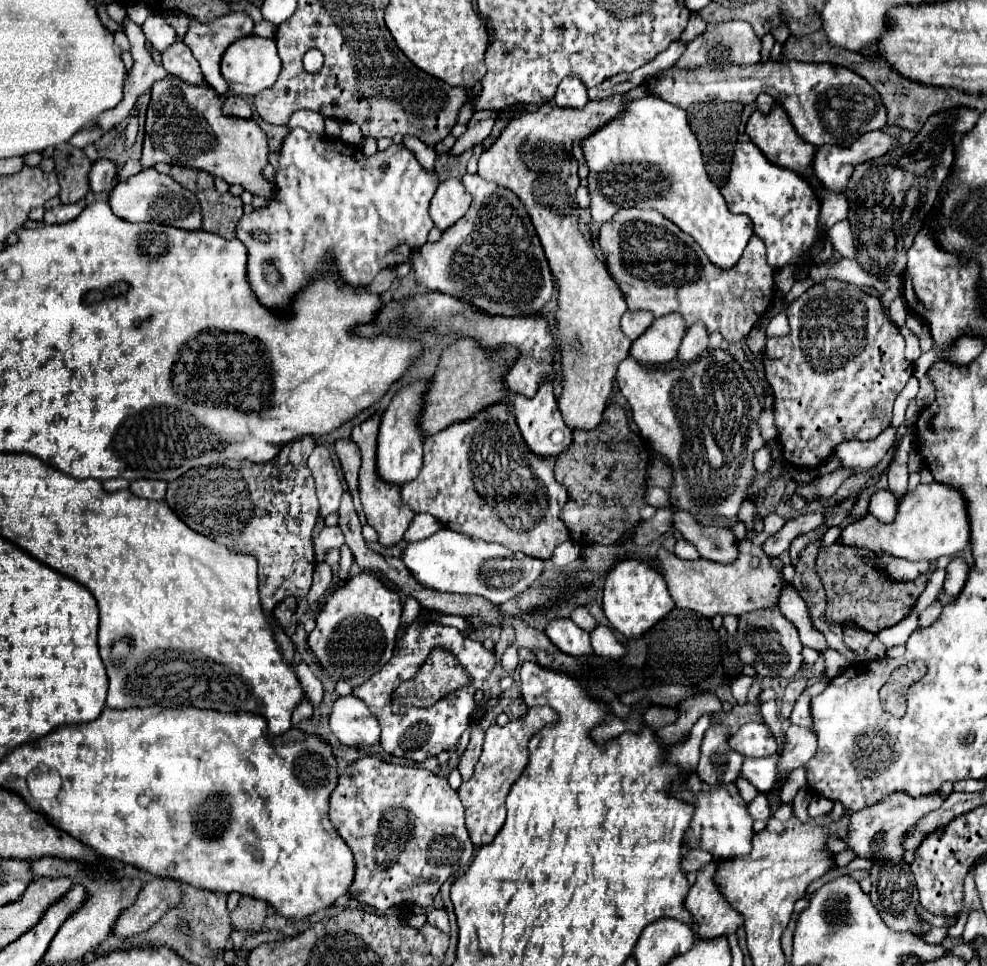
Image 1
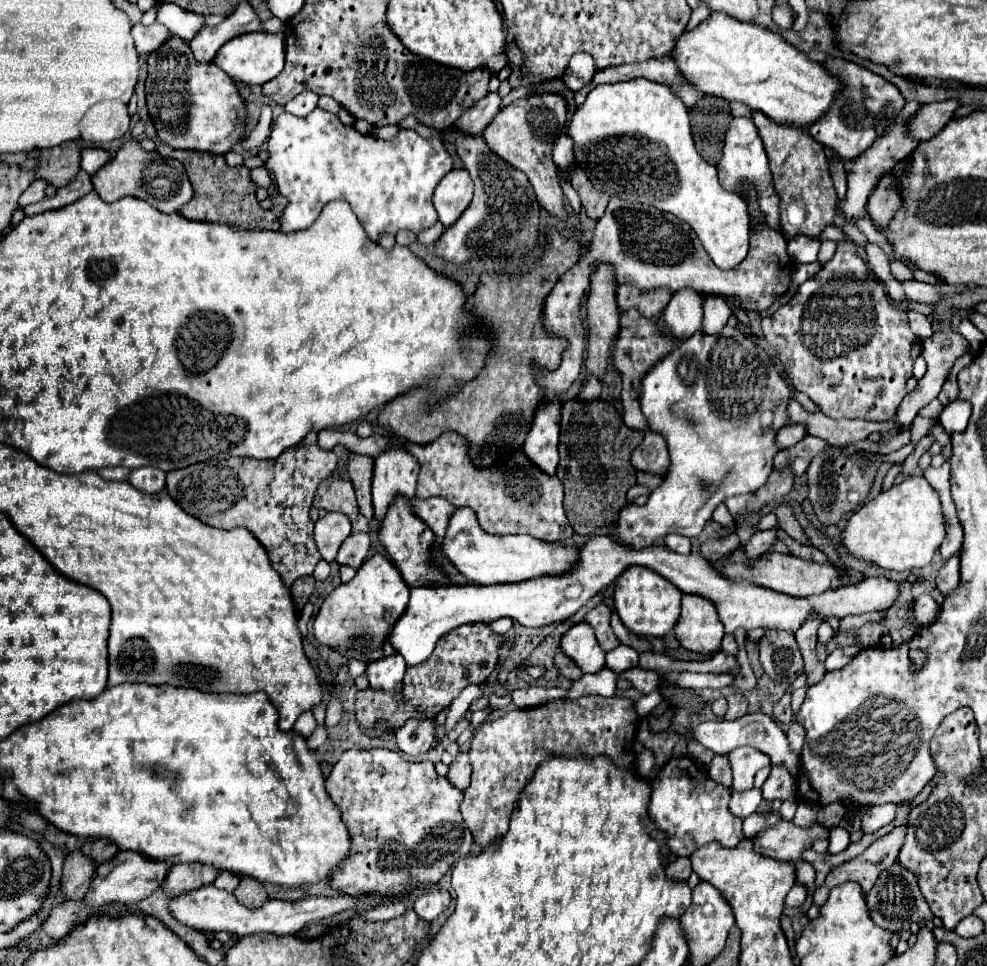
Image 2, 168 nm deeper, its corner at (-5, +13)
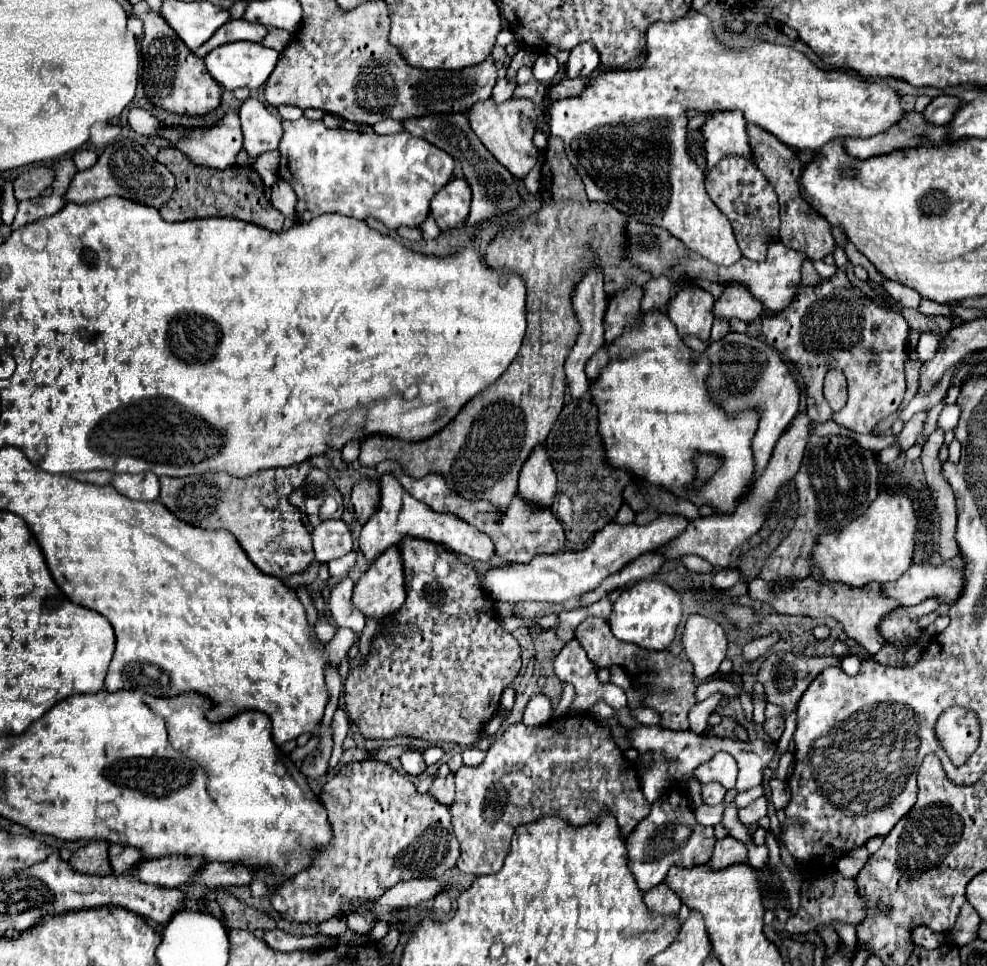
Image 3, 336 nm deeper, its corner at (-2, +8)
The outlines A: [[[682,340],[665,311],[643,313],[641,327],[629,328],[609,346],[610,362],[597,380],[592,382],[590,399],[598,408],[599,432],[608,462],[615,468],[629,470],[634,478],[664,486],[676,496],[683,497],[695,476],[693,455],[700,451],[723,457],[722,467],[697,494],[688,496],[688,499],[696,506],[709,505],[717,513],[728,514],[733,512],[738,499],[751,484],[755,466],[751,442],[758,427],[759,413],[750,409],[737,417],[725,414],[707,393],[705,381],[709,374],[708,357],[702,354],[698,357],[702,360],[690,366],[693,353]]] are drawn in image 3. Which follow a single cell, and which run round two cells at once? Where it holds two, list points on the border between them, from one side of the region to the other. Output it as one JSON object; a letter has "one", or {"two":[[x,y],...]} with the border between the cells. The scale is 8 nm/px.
{"A":"one"}

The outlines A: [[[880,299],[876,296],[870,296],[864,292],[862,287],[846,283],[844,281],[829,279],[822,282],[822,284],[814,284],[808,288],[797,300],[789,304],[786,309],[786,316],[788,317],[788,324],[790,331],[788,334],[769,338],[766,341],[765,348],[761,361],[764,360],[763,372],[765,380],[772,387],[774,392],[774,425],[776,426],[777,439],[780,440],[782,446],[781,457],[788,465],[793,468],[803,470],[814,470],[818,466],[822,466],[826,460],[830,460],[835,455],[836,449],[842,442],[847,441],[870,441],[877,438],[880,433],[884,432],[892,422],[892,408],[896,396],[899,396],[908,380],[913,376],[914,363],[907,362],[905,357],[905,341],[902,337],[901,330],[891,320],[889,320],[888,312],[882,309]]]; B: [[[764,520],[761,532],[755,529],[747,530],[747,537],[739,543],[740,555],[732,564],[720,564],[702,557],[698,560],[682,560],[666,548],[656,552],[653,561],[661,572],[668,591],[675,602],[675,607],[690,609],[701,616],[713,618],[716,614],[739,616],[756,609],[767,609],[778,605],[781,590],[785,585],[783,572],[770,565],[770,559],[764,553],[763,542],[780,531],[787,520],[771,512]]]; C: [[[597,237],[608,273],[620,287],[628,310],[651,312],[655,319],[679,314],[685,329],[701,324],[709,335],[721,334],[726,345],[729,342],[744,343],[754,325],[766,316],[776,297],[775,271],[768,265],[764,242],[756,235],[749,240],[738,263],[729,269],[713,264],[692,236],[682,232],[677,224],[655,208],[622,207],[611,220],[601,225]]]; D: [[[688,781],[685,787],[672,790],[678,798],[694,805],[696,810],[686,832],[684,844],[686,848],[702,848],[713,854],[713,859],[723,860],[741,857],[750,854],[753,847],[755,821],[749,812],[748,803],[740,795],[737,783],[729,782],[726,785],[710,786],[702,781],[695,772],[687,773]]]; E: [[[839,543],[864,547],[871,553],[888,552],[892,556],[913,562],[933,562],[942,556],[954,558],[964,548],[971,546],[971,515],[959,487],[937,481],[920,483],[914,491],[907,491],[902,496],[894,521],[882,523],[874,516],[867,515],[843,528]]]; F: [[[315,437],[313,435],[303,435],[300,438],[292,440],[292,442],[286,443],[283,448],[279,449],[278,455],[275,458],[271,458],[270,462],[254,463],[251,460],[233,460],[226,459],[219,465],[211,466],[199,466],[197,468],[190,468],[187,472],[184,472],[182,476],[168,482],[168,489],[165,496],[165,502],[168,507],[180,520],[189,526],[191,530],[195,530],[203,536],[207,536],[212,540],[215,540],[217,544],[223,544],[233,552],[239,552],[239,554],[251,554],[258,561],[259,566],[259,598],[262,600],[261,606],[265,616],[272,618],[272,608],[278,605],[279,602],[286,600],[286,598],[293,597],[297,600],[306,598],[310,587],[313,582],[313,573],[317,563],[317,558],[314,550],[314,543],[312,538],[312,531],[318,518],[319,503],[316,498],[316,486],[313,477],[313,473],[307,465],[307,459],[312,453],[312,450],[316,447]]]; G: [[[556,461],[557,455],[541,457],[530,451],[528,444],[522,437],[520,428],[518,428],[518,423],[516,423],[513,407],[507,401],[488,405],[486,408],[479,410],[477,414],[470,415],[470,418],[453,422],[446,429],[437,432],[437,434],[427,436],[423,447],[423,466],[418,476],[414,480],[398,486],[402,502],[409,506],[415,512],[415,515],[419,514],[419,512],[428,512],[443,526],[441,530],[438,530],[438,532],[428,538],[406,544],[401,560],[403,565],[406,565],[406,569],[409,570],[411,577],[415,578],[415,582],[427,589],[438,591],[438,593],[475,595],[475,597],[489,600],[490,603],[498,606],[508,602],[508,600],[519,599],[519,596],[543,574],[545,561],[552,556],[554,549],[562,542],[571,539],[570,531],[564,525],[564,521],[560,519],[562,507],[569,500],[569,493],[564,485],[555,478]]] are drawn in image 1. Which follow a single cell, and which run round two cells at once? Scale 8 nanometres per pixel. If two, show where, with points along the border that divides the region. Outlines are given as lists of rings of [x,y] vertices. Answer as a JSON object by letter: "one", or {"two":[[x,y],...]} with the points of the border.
{"A":"one","B":"one","C":"one","D":"one","E":"one","F":"one","G":{"two":[[443,527],[478,540],[501,543],[513,551],[521,551],[544,561]]}}

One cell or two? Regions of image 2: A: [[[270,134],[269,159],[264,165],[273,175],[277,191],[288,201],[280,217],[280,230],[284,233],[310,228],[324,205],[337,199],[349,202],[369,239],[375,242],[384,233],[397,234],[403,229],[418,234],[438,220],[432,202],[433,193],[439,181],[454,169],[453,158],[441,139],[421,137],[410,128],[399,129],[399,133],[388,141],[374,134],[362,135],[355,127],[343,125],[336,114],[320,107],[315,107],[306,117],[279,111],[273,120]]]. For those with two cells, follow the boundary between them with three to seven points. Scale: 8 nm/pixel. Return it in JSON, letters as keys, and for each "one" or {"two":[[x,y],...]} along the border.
{"A":"one"}

